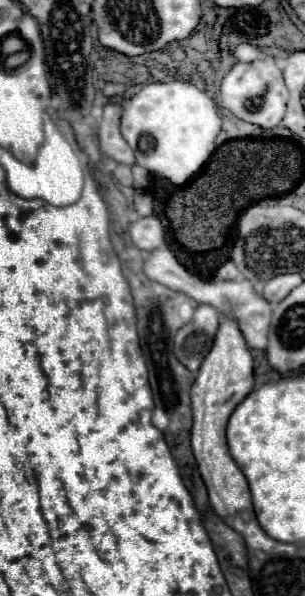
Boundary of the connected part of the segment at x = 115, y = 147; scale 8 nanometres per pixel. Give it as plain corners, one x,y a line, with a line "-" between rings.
115,98
111,104
105,106
103,118
99,122
99,146
101,152
113,158
115,162
133,166
135,156
119,132
119,118
121,118
121,98

